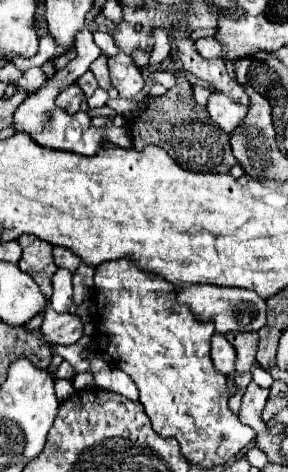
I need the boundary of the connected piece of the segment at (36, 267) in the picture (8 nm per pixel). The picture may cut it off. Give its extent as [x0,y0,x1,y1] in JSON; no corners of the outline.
[17,234,57,298]

